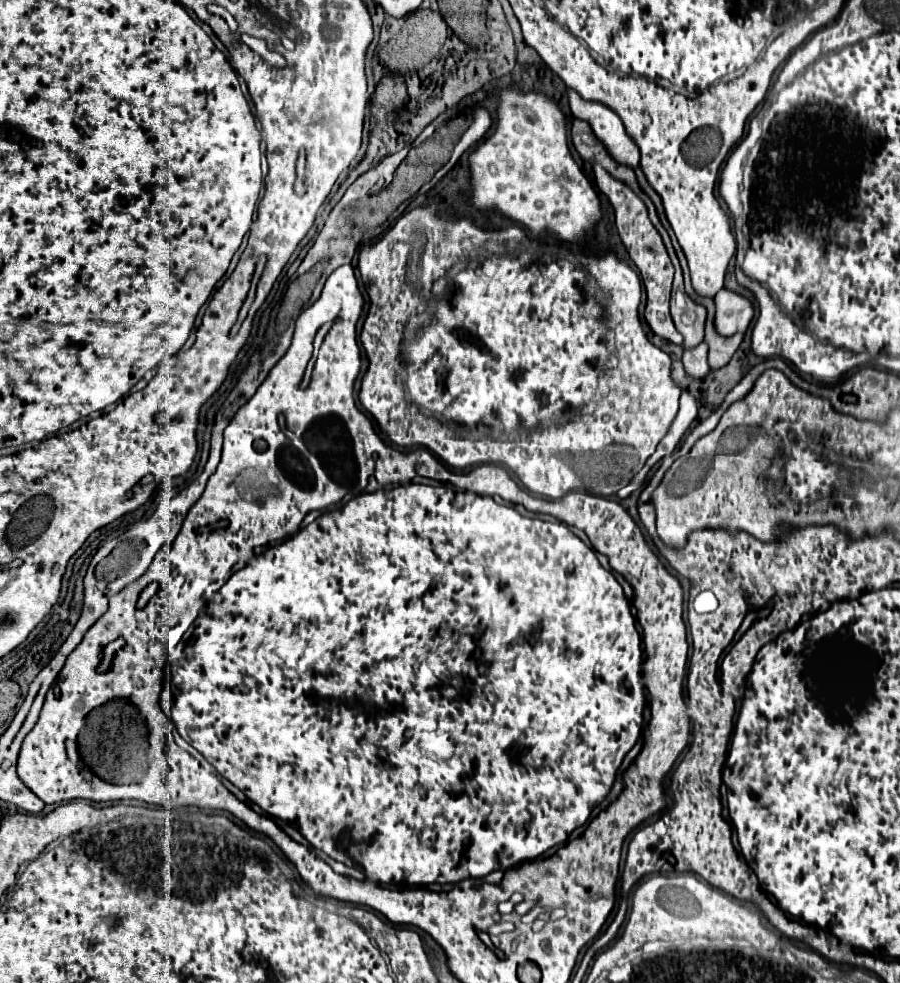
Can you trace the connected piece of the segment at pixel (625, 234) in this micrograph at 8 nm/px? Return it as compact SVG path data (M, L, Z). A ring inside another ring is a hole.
M595 165L593 167L595 171L595 183L599 187L601 193L605 193L615 209L615 225L617 225L617 231L619 231L619 237L631 257L631 261L635 263L635 267L639 269L641 273L641 281L645 285L645 291L647 291L647 305L645 305L645 321L647 325L651 327L651 331L675 345L681 345L683 343L683 337L681 333L675 329L673 325L673 319L669 315L669 295L671 295L671 283L673 283L673 265L671 265L671 259L667 255L667 249L661 241L661 235L657 233L657 229L653 227L653 223L649 221L647 217L647 207L645 203L621 181L613 179L601 165Z

